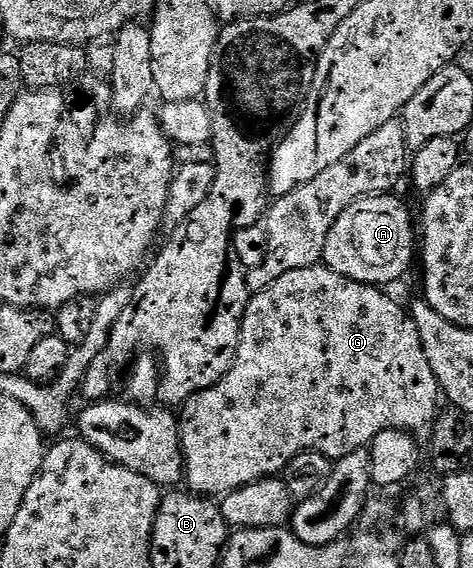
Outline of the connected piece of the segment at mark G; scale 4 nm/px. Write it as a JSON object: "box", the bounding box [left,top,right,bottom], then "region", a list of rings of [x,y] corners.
{"box":[180,264,440,498],"region":[[[324,264],[304,267],[302,270],[288,271],[276,278],[272,286],[262,292],[251,295],[250,304],[242,319],[240,342],[234,355],[232,366],[220,382],[216,382],[208,390],[200,390],[191,400],[187,400],[180,408],[180,435],[182,437],[182,459],[184,461],[184,484],[191,493],[207,498],[223,498],[238,488],[246,487],[257,480],[277,477],[282,474],[289,463],[302,453],[318,452],[330,461],[344,458],[344,454],[352,454],[352,450],[366,448],[384,430],[400,430],[411,434],[429,429],[435,416],[440,411],[440,389],[436,374],[432,374],[432,366],[428,366],[428,358],[424,354],[424,346],[420,342],[420,334],[416,330],[414,320],[408,315],[405,307],[401,308],[390,296],[385,296],[381,287],[372,284],[361,284],[352,278],[344,278],[336,274]]]}

